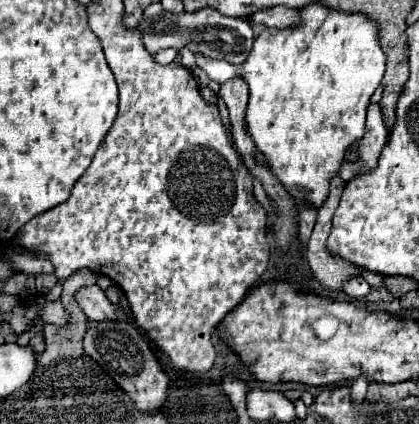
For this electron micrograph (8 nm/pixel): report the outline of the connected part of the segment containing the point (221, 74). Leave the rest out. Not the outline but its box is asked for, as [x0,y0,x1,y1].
[195,54,229,80]

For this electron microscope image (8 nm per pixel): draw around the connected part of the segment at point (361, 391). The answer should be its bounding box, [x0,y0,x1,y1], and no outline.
[351,374,367,402]

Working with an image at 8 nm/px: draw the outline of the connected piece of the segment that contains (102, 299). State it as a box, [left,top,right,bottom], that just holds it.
[75,286,115,320]

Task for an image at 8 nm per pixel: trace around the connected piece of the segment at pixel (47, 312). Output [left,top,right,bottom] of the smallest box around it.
[37,302,67,324]

